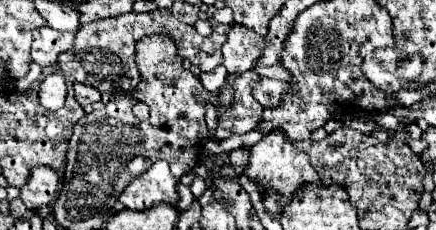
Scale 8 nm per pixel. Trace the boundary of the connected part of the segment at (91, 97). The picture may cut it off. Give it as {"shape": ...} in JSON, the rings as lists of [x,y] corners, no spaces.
{"shape":[[[74,83],[74,95],[76,95],[76,101],[86,107],[88,103],[94,103],[94,101],[100,101],[100,93],[94,89],[94,87],[86,87],[82,83]]]}

